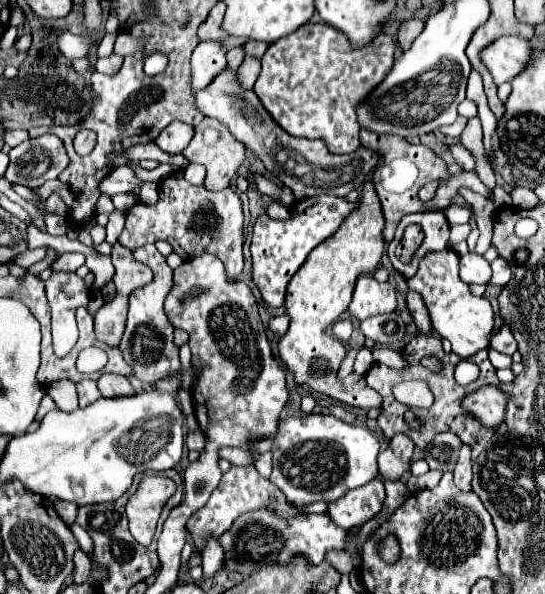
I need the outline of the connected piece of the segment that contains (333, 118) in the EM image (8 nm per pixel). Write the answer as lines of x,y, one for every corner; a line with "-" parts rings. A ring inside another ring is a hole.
307,22
267,48
261,58
263,70
255,82
255,92
289,134
319,138
333,154
353,152
361,146
355,106
389,72
393,54
395,40
385,32
367,46
353,48
341,30
323,22

